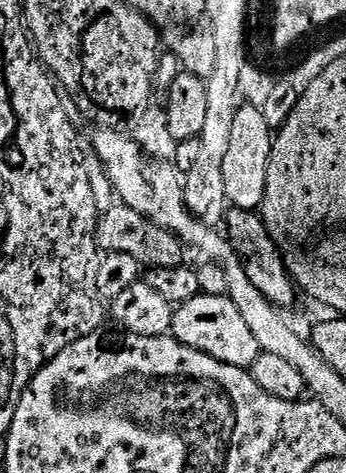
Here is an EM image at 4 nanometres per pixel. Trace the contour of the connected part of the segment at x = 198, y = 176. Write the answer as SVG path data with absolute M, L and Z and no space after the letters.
M218 18L218 66L206 82L208 92L208 120L204 120L204 128L200 135L202 147L198 150L198 159L194 167L184 174L186 188L186 206L197 218L207 226L221 227L222 217L228 211L226 188L224 184L224 156L228 156L228 140L232 136L234 117L239 112L240 80L239 69L243 67L243 55L248 50L238 50L238 18Z

